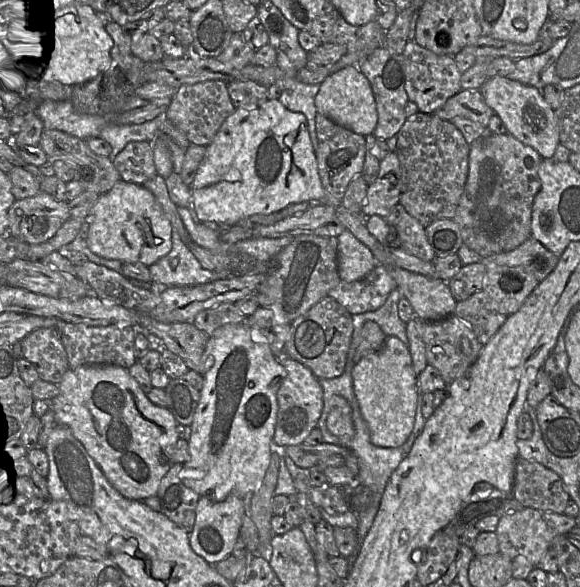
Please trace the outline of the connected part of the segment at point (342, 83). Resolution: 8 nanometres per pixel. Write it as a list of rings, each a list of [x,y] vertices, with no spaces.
[[[347,66],[328,76],[315,96],[315,108],[319,114],[355,133],[373,134],[378,120],[376,102],[368,79],[357,66]]]

